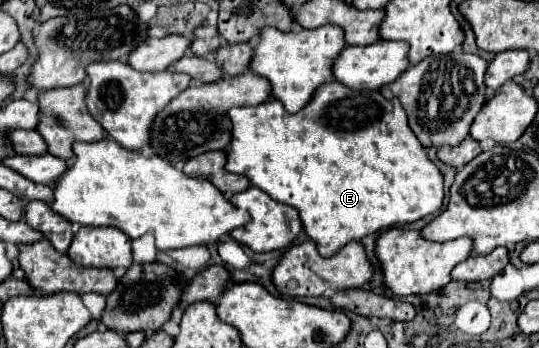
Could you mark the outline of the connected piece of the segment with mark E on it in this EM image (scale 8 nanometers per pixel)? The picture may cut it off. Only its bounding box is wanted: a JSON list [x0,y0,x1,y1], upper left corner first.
[225,81,445,257]

